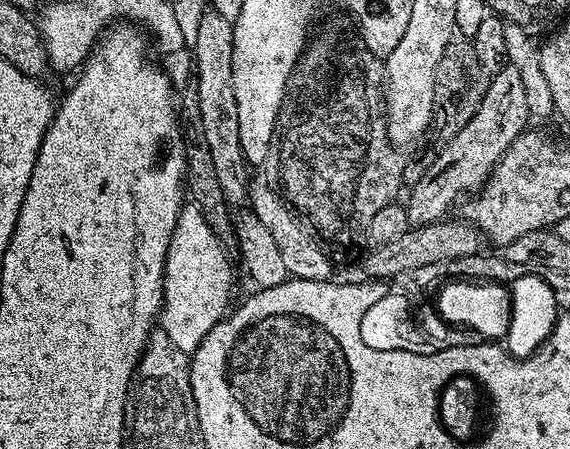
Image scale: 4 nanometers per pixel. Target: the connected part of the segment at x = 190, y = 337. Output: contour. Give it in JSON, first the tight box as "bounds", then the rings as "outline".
{"bounds":[159,202,233,355],"outline":[[[194,202],[184,203],[168,245],[159,326],[167,332],[171,342],[187,355],[197,350],[207,332],[224,318],[229,308],[233,276],[229,258],[221,244],[220,237],[205,222],[200,206]]]}

